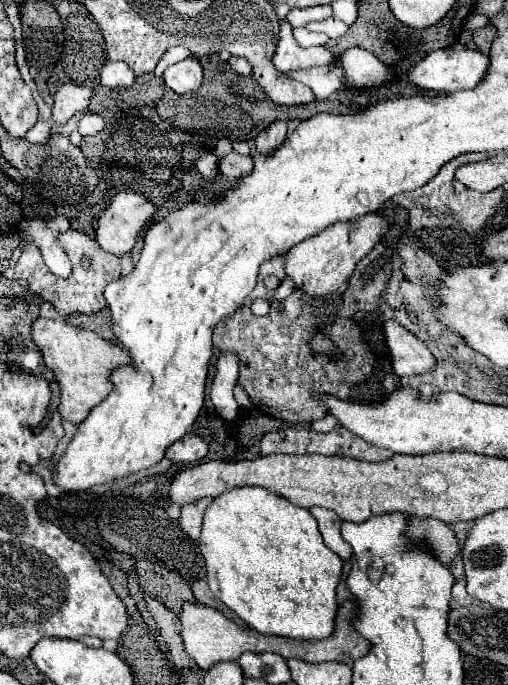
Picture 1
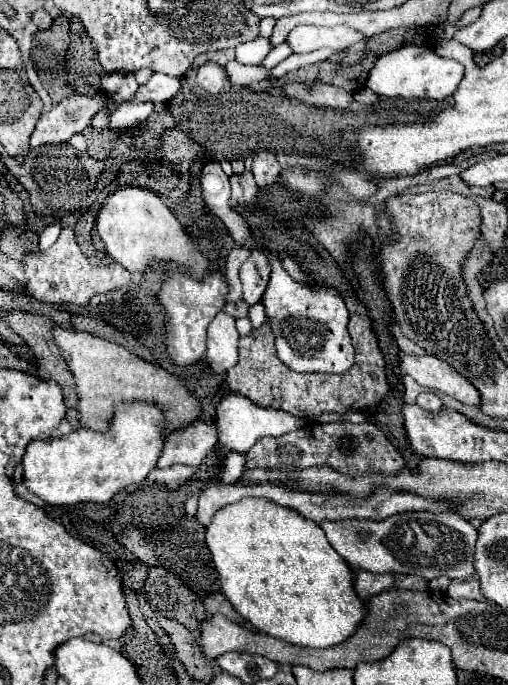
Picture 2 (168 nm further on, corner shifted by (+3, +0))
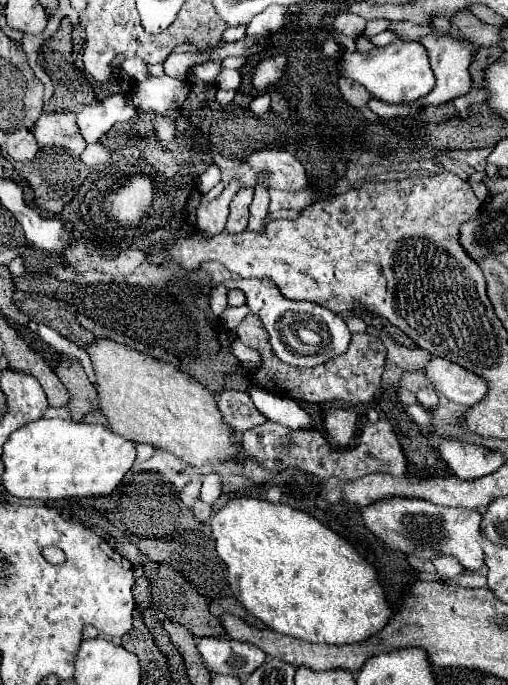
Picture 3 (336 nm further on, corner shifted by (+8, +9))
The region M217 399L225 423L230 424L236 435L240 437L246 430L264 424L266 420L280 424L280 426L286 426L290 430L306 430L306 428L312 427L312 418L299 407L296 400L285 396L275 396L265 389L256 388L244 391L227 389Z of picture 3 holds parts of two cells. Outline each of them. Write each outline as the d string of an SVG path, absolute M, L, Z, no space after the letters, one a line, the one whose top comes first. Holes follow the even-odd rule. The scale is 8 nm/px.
M248 389L254 406L268 421L286 426L290 430L306 430L312 427L312 418L302 410L296 400L285 396L275 396L265 389Z
M227 389L218 396L218 407L225 423L230 424L238 436L246 430L266 422L266 417L254 406L247 390Z

